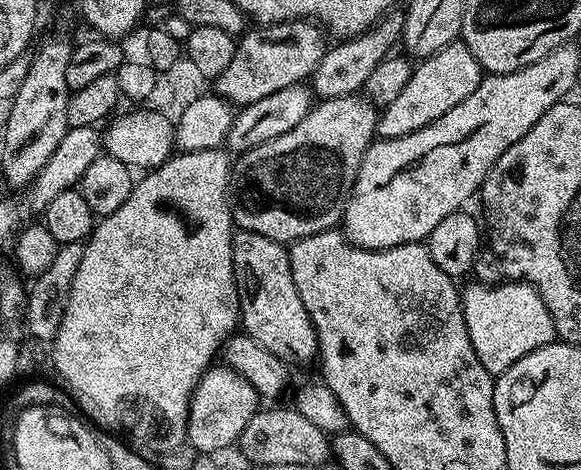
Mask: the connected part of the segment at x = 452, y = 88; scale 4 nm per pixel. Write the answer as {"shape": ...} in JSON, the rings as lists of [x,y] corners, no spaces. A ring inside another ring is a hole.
{"shape":[[[457,41],[438,49],[438,53],[431,55],[429,59],[421,59],[413,66],[412,76],[402,88],[402,93],[382,107],[376,121],[376,135],[382,139],[397,139],[406,137],[406,133],[414,133],[442,117],[442,113],[450,113],[454,105],[466,101],[474,89],[478,89],[482,78],[482,68],[480,62],[470,53],[470,49],[463,41]]]}

